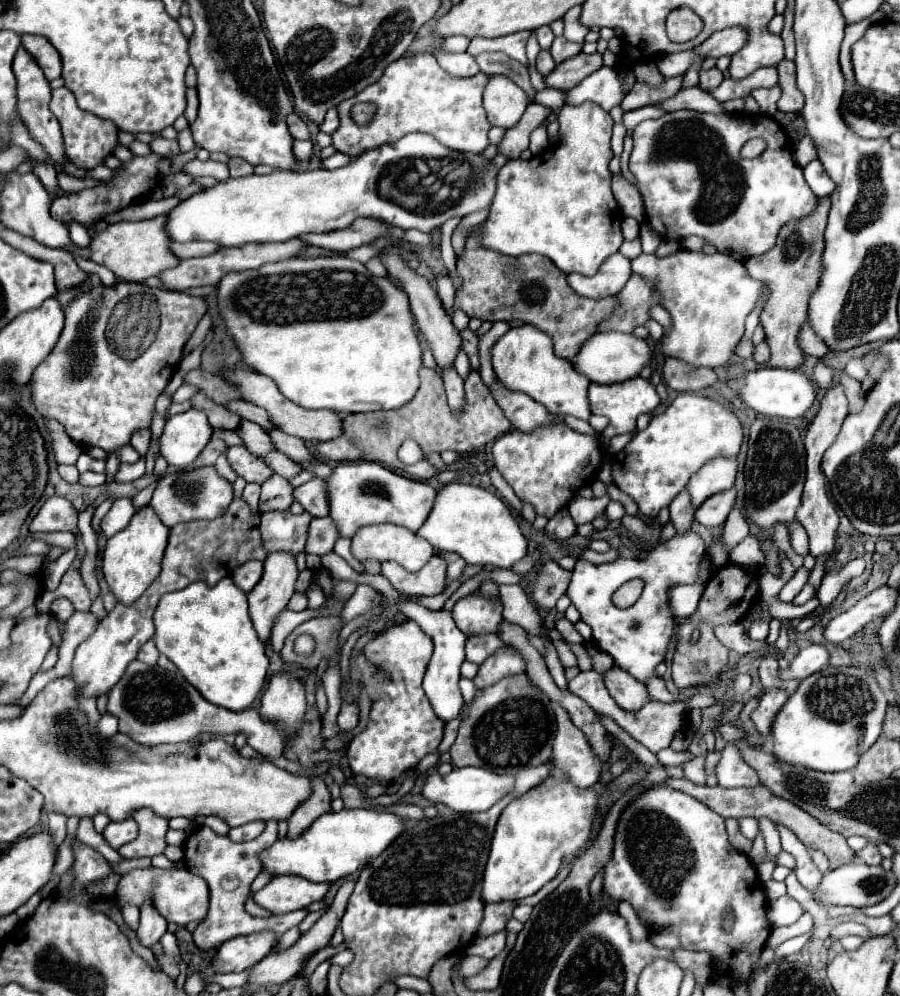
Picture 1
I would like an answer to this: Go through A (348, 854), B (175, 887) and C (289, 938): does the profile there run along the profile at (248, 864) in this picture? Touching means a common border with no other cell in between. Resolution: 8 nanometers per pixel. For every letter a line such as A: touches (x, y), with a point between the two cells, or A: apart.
A: touches (262, 850)
B: touches (207, 888)
C: touches (288, 930)

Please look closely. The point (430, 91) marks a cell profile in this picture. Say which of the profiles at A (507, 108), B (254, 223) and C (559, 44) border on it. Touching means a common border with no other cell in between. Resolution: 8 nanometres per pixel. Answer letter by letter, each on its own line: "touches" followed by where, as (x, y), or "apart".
A: touches (483, 103)
B: touches (404, 136)
C: apart

